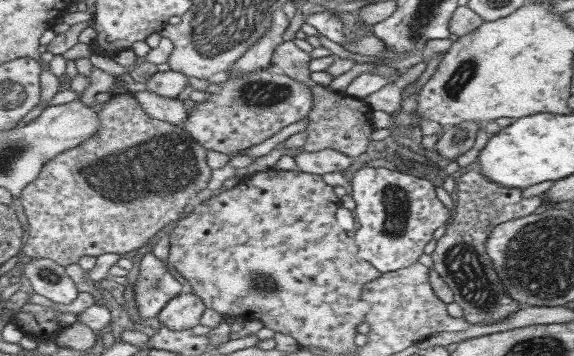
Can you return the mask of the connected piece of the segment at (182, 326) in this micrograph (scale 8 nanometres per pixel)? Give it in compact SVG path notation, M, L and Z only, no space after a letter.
M185 289L174 299L170 299L158 312L153 323L160 323L168 330L188 330L199 324L200 316L205 307L202 301L194 293Z

